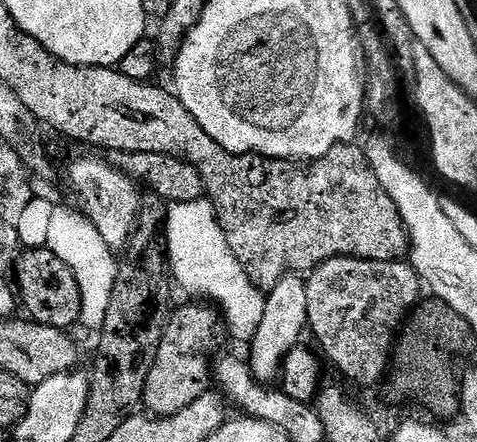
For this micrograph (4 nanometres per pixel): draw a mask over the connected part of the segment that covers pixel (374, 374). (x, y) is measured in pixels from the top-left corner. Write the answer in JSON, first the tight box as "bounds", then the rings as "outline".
{"bounds":[305,255,421,387],"outline":[[[338,255],[336,259],[327,259],[319,264],[314,271],[310,272],[305,279],[307,285],[307,322],[309,324],[309,331],[315,334],[315,339],[319,342],[321,350],[327,354],[327,359],[344,375],[347,379],[352,379],[355,383],[360,383],[363,387],[371,387],[382,384],[385,376],[389,370],[391,356],[397,332],[402,328],[406,318],[411,314],[413,308],[420,302],[421,294],[419,295],[419,283],[421,287],[421,277],[416,273],[415,268],[407,261],[396,261],[390,259],[389,261],[381,261],[380,259],[356,259],[353,255]]]}

